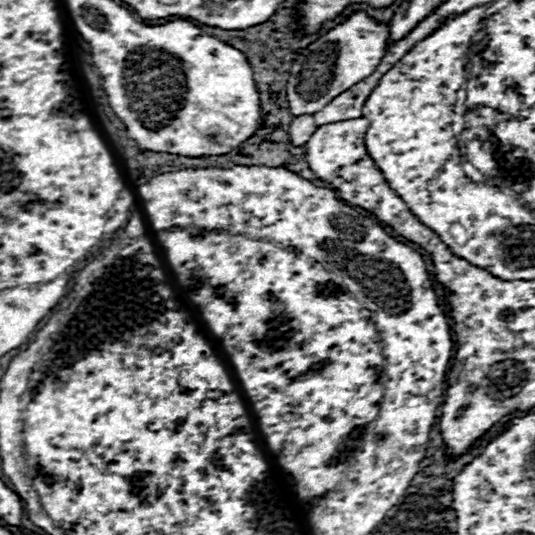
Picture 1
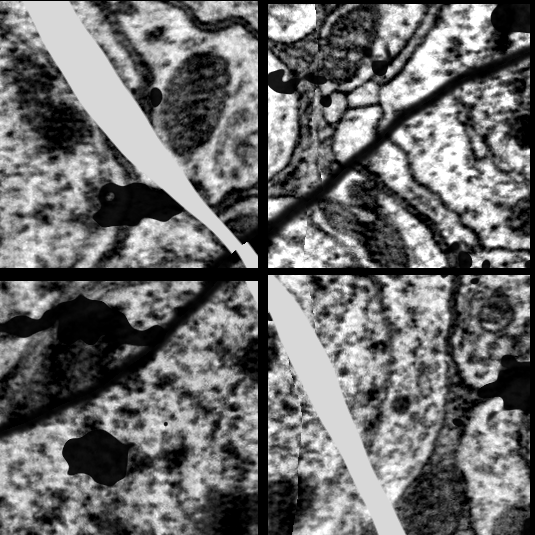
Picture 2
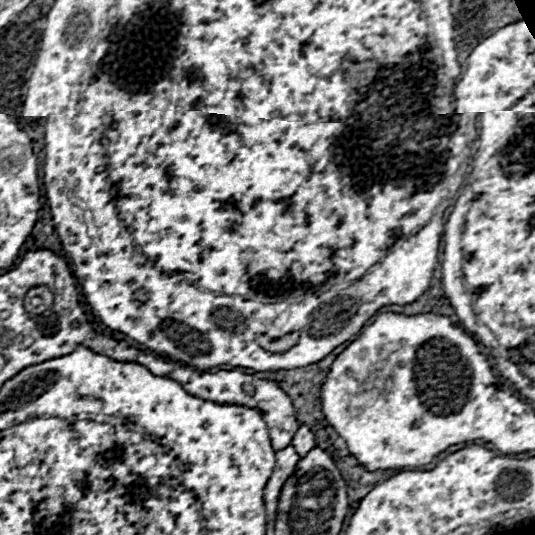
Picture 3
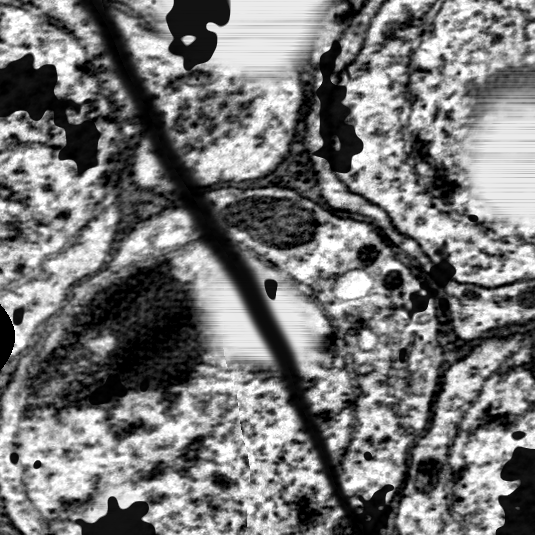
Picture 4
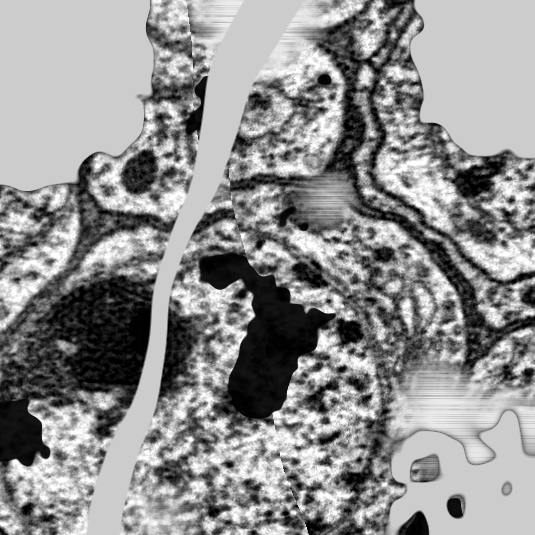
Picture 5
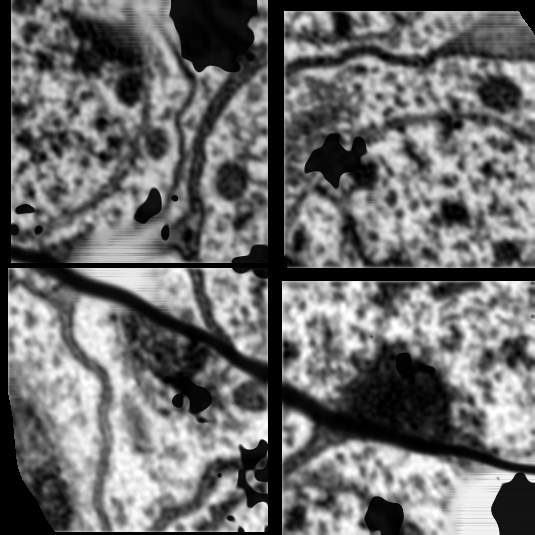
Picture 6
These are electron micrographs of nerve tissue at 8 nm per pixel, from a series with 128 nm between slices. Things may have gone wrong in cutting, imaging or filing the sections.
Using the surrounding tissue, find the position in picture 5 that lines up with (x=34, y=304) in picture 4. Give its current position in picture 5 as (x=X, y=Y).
(x=5, y=301)

